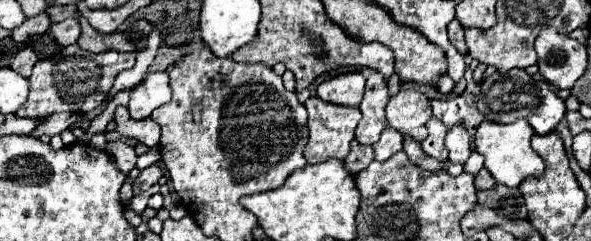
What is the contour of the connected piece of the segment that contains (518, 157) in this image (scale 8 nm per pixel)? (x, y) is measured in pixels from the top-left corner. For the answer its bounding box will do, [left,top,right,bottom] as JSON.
[476,119,544,187]

